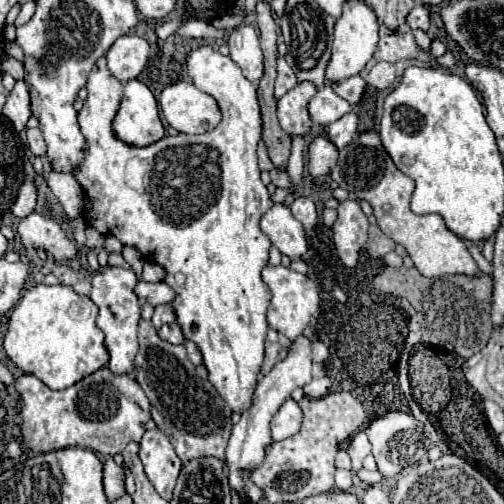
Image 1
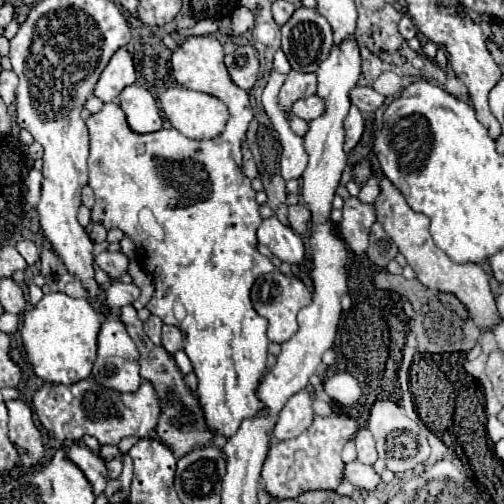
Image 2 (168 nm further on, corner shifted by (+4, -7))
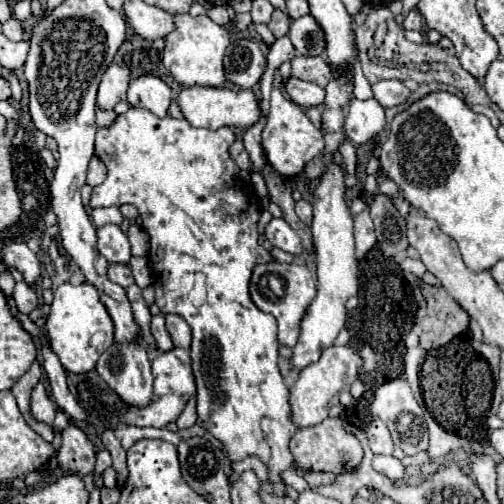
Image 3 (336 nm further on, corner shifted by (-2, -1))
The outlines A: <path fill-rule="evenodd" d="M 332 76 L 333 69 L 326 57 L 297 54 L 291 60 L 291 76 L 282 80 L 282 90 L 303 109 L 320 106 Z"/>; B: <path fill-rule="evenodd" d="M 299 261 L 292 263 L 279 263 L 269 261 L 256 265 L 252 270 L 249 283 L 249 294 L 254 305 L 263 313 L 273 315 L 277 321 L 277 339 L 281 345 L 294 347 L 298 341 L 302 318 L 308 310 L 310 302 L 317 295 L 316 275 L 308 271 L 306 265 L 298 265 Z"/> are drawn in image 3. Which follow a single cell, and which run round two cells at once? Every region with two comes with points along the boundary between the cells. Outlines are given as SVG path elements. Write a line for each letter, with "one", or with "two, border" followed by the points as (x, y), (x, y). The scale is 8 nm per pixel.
A: two, border (291, 76), (303, 80), (311, 80), (324, 88)
B: one

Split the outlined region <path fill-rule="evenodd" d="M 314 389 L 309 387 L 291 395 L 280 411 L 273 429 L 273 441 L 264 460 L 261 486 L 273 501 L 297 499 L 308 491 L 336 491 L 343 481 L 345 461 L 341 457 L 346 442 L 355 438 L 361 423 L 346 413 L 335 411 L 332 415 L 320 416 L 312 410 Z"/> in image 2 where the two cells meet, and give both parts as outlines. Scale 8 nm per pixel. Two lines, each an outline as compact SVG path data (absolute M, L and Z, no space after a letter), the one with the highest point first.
M309 387L302 392L291 395L276 420L273 429L274 440L294 439L312 425L315 416L312 410L313 401L315 401L313 392L314 389Z
M335 411L332 415L320 416L316 414L313 418L312 425L294 439L286 441L273 440L270 450L264 460L263 471L261 472L261 486L273 498L273 501L283 501L283 499L297 499L301 493L308 491L327 490L336 491L340 482L343 481L343 472L345 461L341 457L342 449L346 442L351 438L355 438L356 432L361 427L361 423L354 417L348 417L346 413Z

